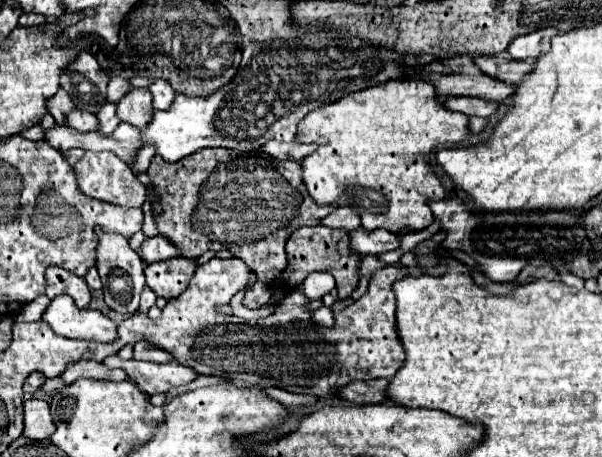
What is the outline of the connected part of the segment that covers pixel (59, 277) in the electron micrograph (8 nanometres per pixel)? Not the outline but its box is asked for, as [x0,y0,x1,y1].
[46,267,90,309]

